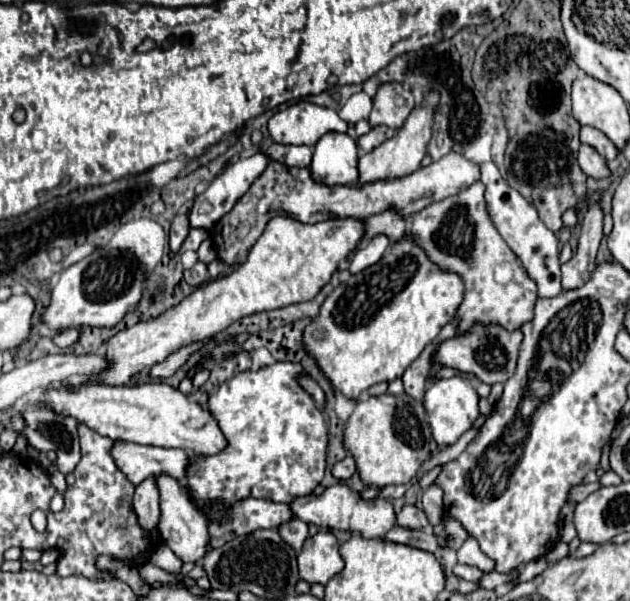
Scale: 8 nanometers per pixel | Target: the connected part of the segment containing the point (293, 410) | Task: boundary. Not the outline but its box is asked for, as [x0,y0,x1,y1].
[187,361,327,509]

